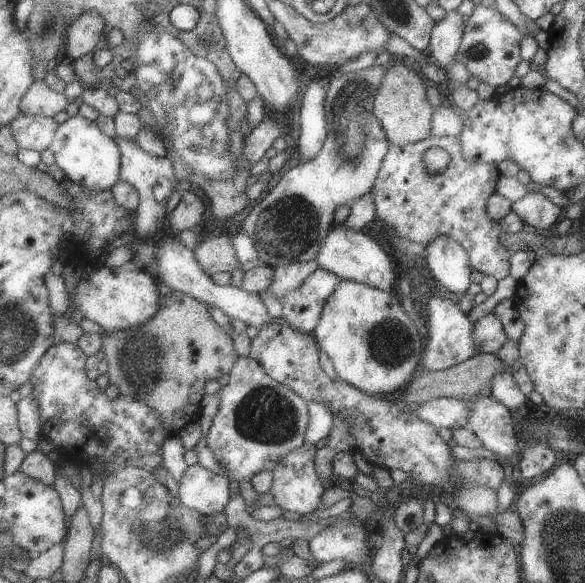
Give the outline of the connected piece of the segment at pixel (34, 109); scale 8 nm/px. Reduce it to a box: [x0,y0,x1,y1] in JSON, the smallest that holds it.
[22,81,73,117]

